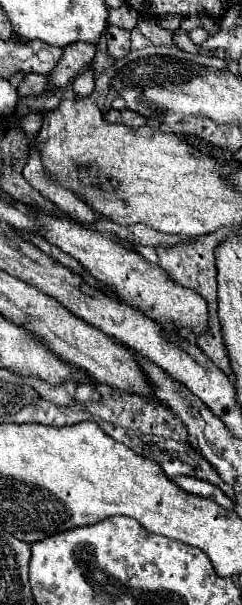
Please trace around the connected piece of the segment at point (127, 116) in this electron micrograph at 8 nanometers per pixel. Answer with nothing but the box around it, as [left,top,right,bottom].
[105,108,147,126]

